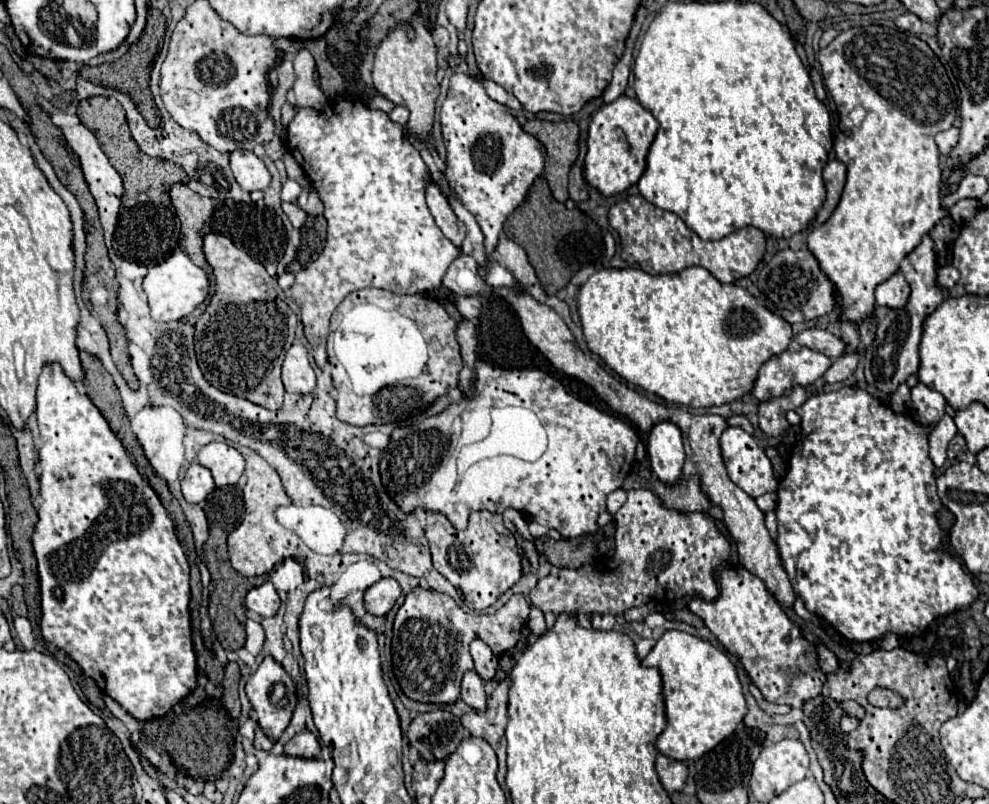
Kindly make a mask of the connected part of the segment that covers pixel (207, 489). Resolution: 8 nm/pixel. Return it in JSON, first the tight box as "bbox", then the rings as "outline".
{"bbox":[184,463,214,503],"outline":[[[192,463],[184,475],[184,499],[190,503],[200,503],[214,491],[214,479],[206,467]]]}

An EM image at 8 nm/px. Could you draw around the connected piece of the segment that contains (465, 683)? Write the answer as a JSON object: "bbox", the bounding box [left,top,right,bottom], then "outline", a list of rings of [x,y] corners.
{"bbox":[460,671,486,711],"outline":[[[466,671],[462,679],[462,691],[460,699],[466,701],[476,711],[486,711],[486,693],[484,693],[484,681],[476,671]]]}

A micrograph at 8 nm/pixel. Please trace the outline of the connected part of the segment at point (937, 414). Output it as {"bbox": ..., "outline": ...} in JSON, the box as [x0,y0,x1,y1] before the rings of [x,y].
{"bbox":[912,383,946,425],"outline":[[[924,383],[912,387],[912,415],[916,421],[924,425],[936,425],[944,415],[944,407],[946,399],[938,391],[926,387]]]}

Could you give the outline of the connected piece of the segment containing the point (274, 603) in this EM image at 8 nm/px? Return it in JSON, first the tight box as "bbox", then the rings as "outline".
{"bbox":[246,581,280,617],"outline":[[[266,581],[260,587],[254,587],[246,595],[246,607],[250,611],[256,611],[260,617],[274,617],[280,609],[280,597],[270,581]]]}

